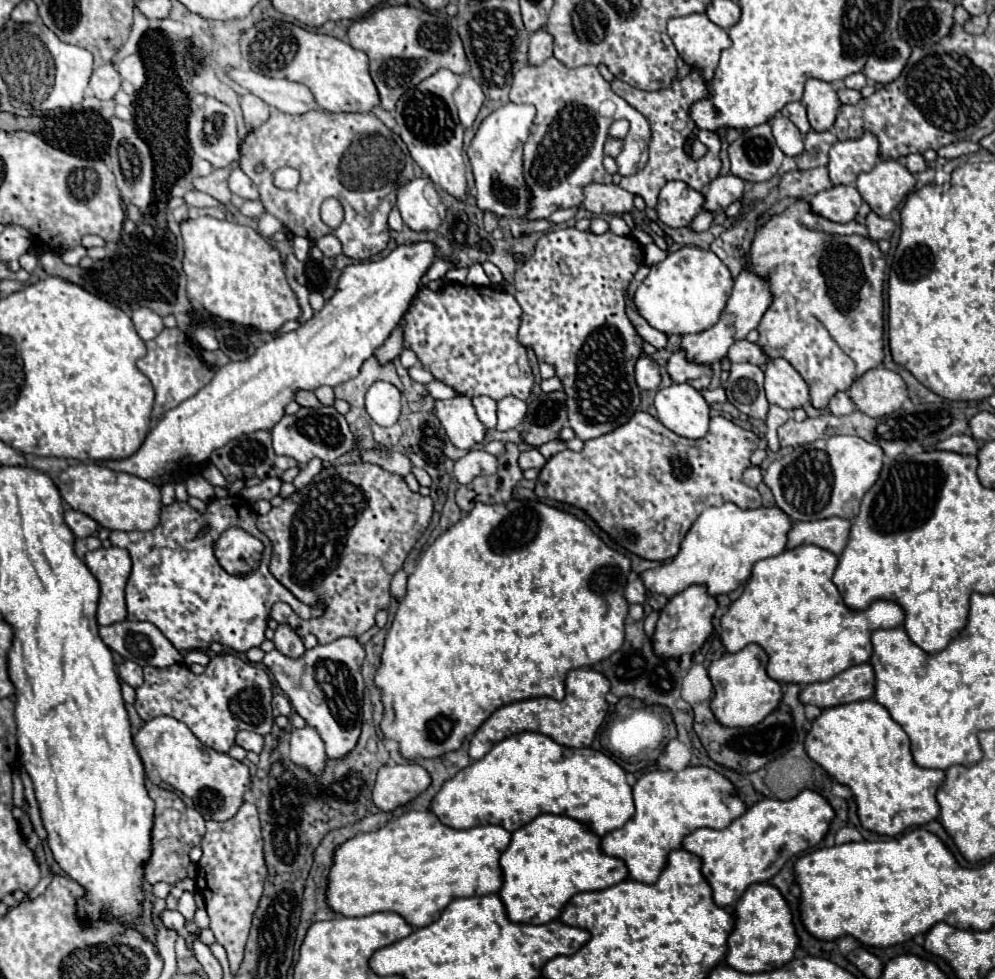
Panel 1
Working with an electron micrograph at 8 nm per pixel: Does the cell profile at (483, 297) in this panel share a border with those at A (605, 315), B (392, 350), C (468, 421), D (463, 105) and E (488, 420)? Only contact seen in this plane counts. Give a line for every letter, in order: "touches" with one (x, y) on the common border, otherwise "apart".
A: touches (520, 320)
B: touches (403, 332)
C: touches (464, 394)
D: apart
E: touches (485, 395)

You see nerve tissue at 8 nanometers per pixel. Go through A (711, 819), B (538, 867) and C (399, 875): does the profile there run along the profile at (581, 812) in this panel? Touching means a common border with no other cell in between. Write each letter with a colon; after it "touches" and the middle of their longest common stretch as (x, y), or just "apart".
A: touches (628, 819)
B: touches (564, 816)
C: touches (467, 828)

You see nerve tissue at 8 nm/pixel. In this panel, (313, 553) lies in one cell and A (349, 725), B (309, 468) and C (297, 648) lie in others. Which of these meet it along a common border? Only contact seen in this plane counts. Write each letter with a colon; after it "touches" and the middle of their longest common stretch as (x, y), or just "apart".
A: touches (337, 638)
B: touches (310, 481)
C: touches (292, 628)

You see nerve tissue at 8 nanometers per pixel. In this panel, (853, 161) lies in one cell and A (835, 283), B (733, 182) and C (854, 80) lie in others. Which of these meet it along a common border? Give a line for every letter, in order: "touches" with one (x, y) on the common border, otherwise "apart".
A: apart
B: apart
C: apart

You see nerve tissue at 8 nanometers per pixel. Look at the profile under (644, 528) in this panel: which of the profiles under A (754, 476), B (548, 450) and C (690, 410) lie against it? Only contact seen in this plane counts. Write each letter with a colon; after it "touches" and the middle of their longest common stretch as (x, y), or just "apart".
A: touches (744, 481)
B: touches (556, 453)
C: touches (680, 435)

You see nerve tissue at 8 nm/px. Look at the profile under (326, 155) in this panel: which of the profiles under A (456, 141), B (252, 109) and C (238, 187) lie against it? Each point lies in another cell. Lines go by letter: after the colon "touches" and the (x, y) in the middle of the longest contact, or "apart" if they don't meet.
A: touches (406, 145)
B: touches (261, 122)
C: touches (252, 181)

